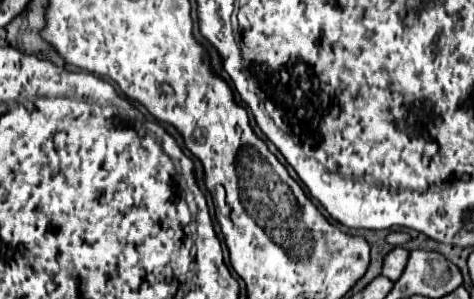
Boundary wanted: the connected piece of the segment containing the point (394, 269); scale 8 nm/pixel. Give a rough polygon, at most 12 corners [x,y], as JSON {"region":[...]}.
{"region":[[397,246],[385,258],[381,274],[395,282],[407,264],[409,250]]}

